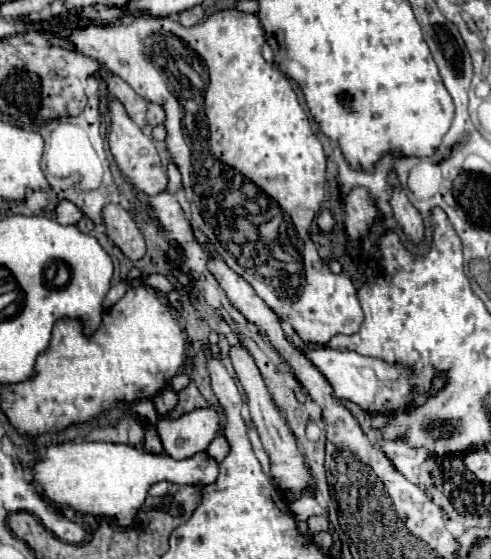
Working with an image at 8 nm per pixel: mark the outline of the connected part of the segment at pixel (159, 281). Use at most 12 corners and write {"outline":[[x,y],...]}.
{"outline":[[150,274],[144,278],[146,286],[168,294],[172,290],[168,278],[162,274]]}

